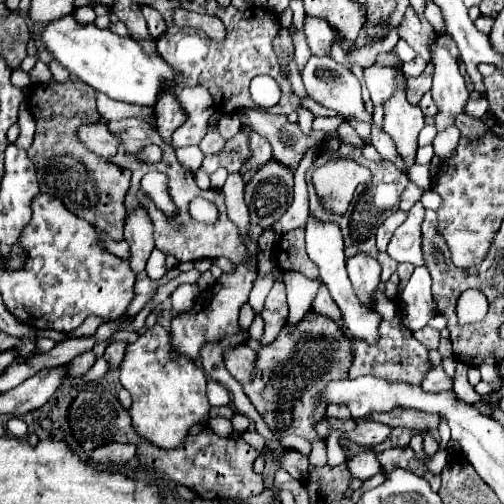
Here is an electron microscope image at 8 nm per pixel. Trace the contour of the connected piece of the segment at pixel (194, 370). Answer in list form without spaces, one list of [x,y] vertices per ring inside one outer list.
[[[154,325],[138,341],[130,343],[120,367],[120,383],[132,395],[130,417],[136,435],[160,449],[178,449],[184,445],[192,425],[208,419],[210,403],[206,399],[206,373],[192,361],[170,361],[168,331]]]

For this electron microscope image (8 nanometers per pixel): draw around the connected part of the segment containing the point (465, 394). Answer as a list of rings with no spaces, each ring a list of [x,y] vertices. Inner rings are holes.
[[[458,363],[456,365],[456,375],[454,375],[454,391],[458,393],[458,397],[464,401],[464,403],[476,403],[476,401],[486,401],[486,397],[480,397],[474,387],[468,383],[466,379],[466,367],[464,363]]]

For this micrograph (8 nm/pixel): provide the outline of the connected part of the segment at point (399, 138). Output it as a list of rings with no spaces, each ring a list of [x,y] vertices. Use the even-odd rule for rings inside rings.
[[[396,91],[384,103],[384,131],[394,139],[398,153],[406,161],[406,167],[414,163],[416,157],[416,137],[424,127],[424,115],[420,107],[406,101],[404,91]]]

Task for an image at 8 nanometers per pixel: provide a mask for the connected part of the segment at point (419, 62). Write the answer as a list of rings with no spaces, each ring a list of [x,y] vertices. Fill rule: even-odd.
[[[416,57],[414,61],[408,61],[408,63],[404,63],[404,65],[402,65],[404,73],[406,73],[406,76],[410,78],[420,75],[420,73],[424,71],[424,67],[426,67],[426,61],[424,61],[424,59],[420,59],[420,57]]]

